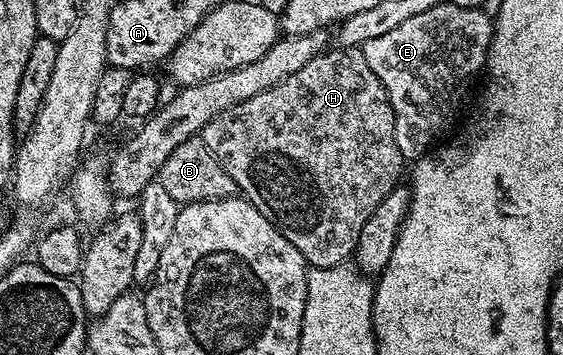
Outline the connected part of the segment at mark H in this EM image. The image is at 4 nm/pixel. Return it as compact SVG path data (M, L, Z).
M340 47L335 49L336 51L332 50L325 50L314 56L309 63L302 65L302 69L298 69L298 73L294 73L278 85L258 93L258 97L250 97L245 103L239 103L218 113L218 117L209 121L202 132L204 143L210 149L210 153L214 153L218 165L222 165L222 169L226 173L230 173L237 192L253 203L262 213L262 217L266 217L266 221L270 221L277 227L282 233L282 237L286 237L286 241L290 241L290 245L294 245L294 249L298 249L298 253L302 253L309 268L337 267L340 263L348 263L353 258L358 245L362 225L366 225L370 213L374 213L374 209L378 209L382 197L386 197L386 193L395 189L401 182L400 174L403 171L405 174L406 171L406 161L398 149L398 141L394 141L394 109L390 105L382 81L378 81L378 77L374 77L374 73L370 69L370 65L366 65L366 57L361 48Z

